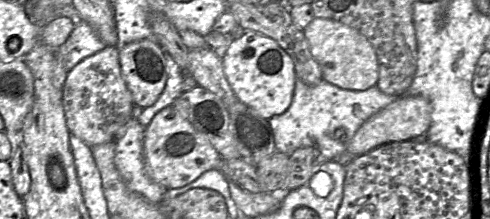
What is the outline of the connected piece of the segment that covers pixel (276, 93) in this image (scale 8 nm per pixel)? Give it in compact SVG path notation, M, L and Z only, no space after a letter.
M242 31L222 53L225 77L236 98L258 116L269 120L284 113L294 94L296 74L291 57L270 37L255 31Z

